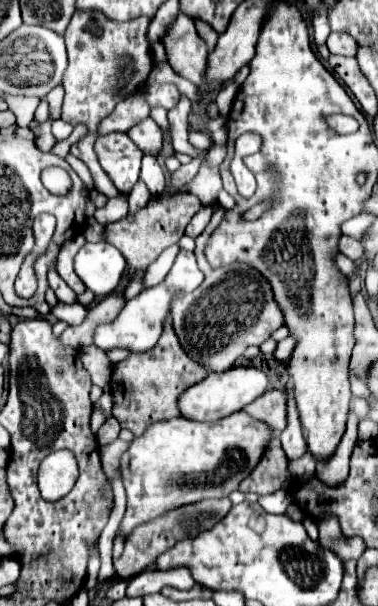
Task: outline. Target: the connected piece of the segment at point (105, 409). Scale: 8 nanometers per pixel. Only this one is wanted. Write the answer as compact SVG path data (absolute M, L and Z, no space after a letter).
M109 384L103 389L102 396L93 405L93 410L101 410L106 418L112 416L111 410L113 407L113 399L111 396L111 388Z

